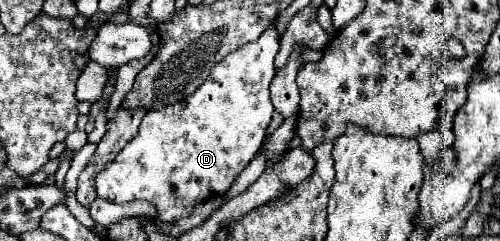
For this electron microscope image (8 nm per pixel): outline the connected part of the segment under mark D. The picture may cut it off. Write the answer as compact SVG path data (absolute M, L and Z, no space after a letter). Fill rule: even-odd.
M278 17L272 25L268 25L260 39L238 47L220 63L216 63L208 79L192 95L168 107L148 111L140 123L138 135L116 155L116 159L104 171L94 177L96 195L112 203L148 201L156 207L156 221L162 221L166 225L174 225L178 219L188 217L194 207L204 203L206 199L214 195L224 195L234 183L234 179L242 173L242 169L260 151L266 129L272 121L274 107L270 103L268 85L276 75L274 55L280 45L280 33L276 23Z

